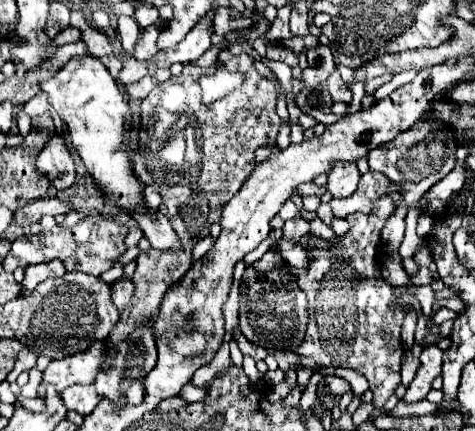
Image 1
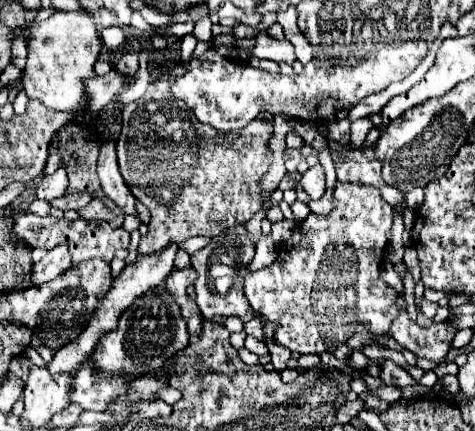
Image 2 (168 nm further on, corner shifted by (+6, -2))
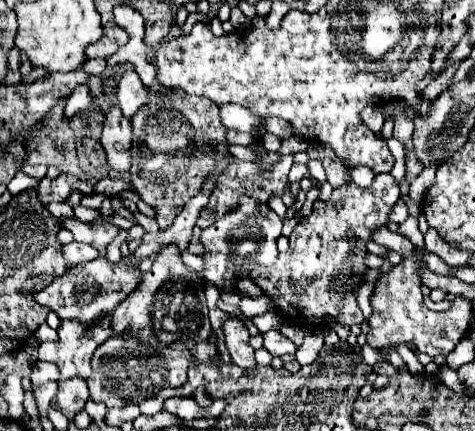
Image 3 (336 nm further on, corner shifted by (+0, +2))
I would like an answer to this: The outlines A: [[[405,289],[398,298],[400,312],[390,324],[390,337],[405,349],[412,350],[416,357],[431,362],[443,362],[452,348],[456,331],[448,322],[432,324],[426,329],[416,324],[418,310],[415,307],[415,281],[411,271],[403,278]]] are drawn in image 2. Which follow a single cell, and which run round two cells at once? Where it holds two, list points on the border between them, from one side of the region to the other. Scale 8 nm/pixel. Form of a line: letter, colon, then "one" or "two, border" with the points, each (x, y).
A: two, border (401, 296), (405, 303), (405, 312), (415, 322)

